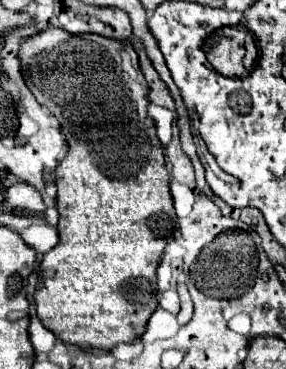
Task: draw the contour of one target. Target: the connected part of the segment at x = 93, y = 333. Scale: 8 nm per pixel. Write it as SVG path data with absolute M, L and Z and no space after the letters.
M48 27L30 39L22 39L18 59L26 87L60 121L68 143L68 153L54 171L60 241L40 261L34 293L36 315L60 341L82 349L112 349L118 343L130 343L144 333L148 317L158 307L156 265L176 231L164 147L146 111L146 81L134 65L138 55L130 45L114 39L72 35L60 27Z

